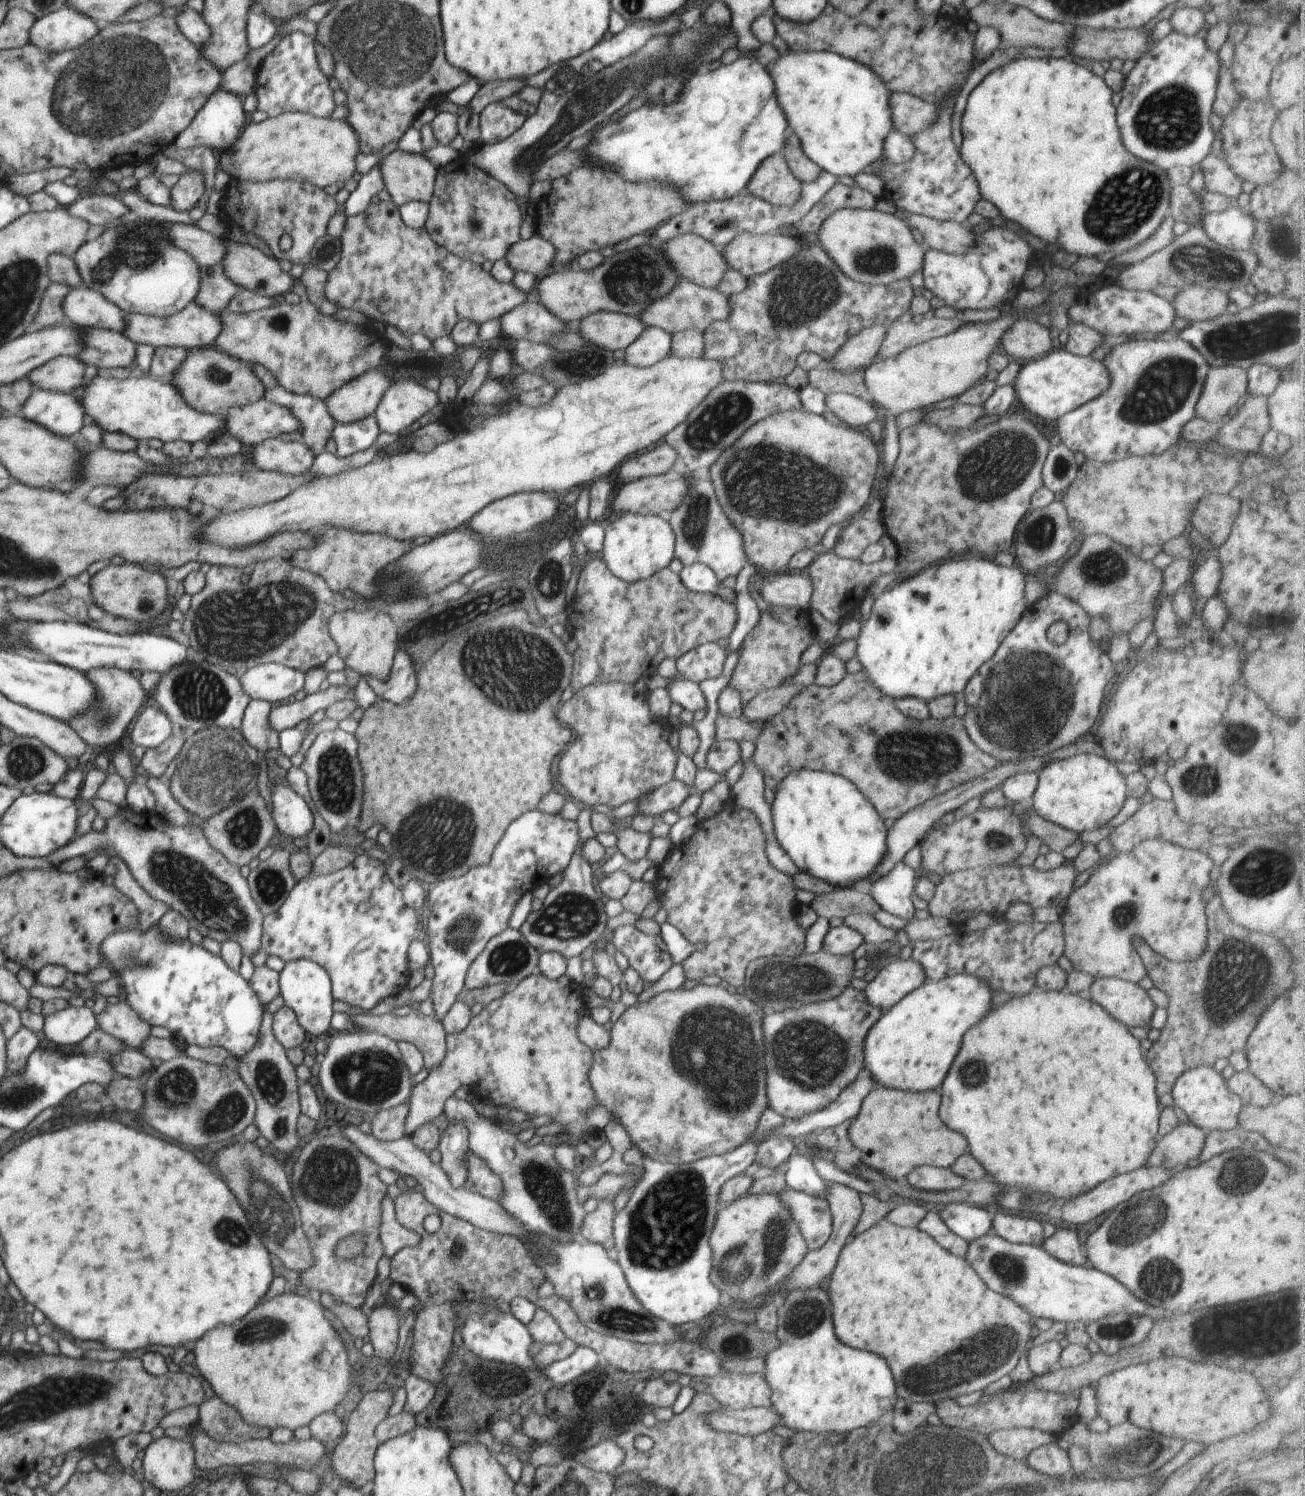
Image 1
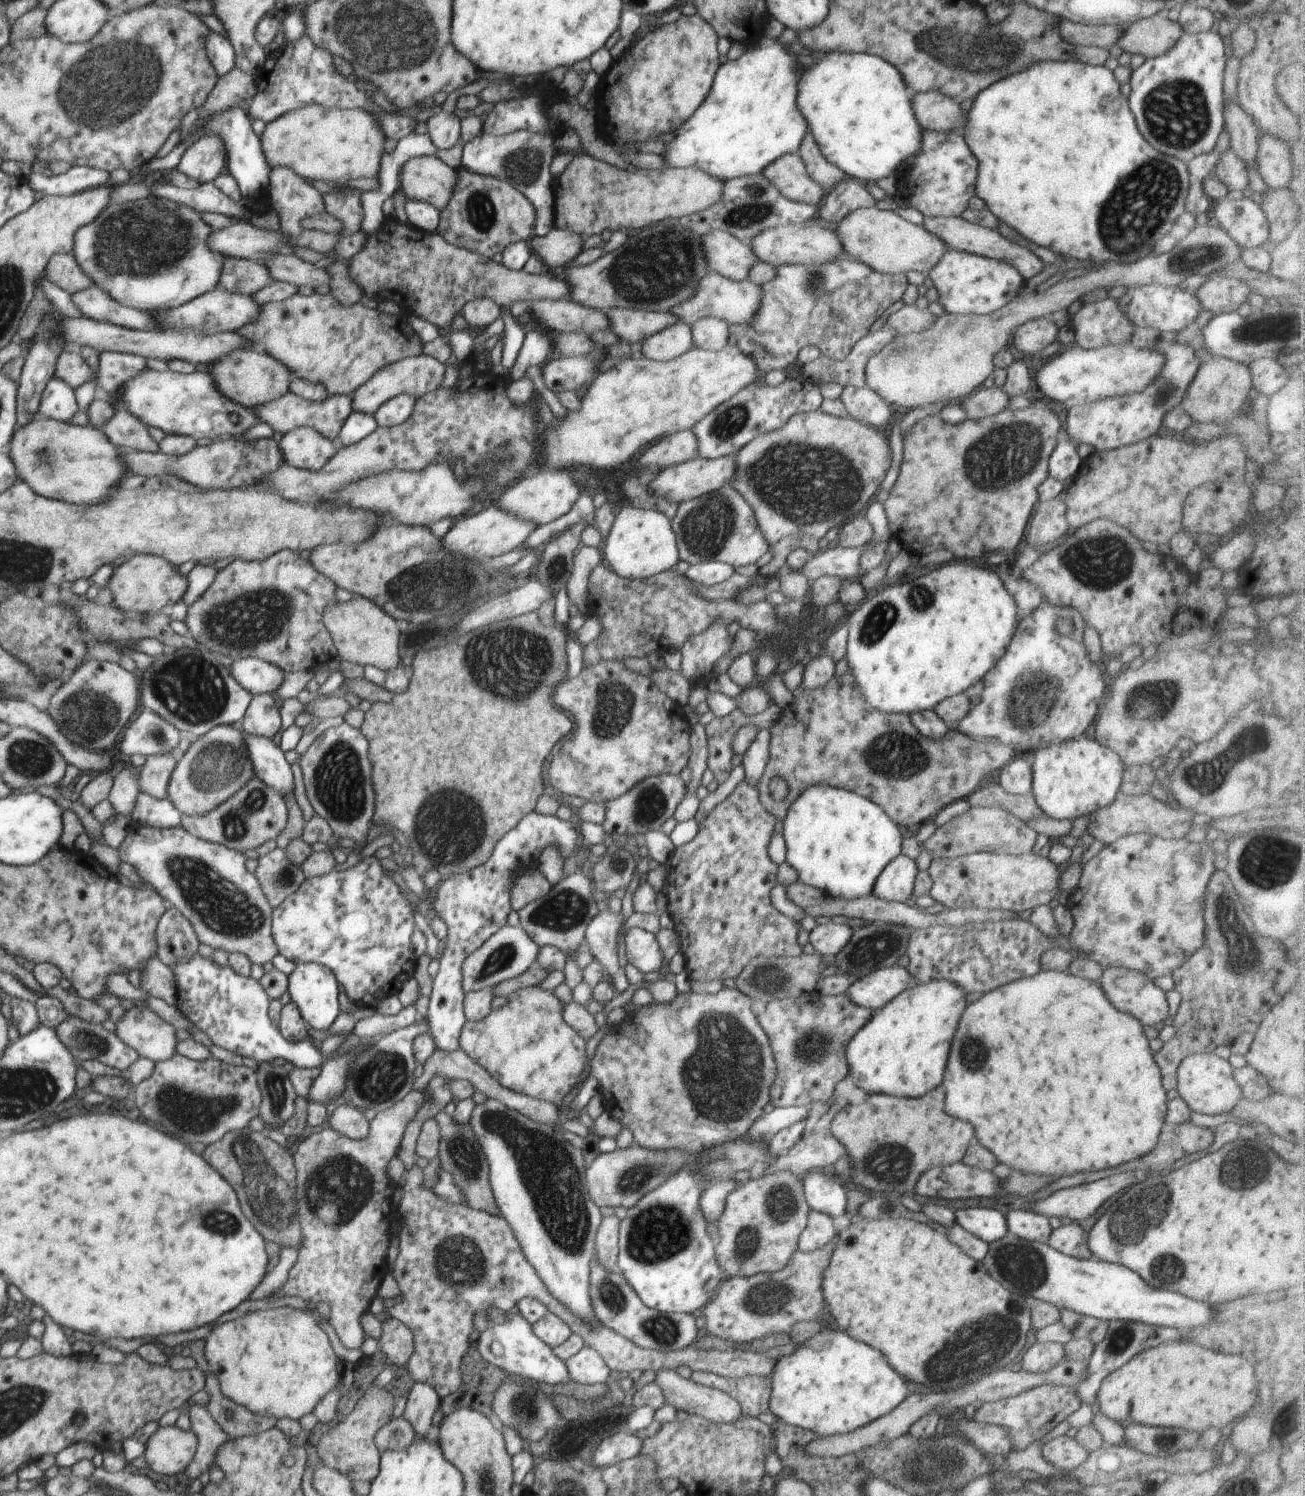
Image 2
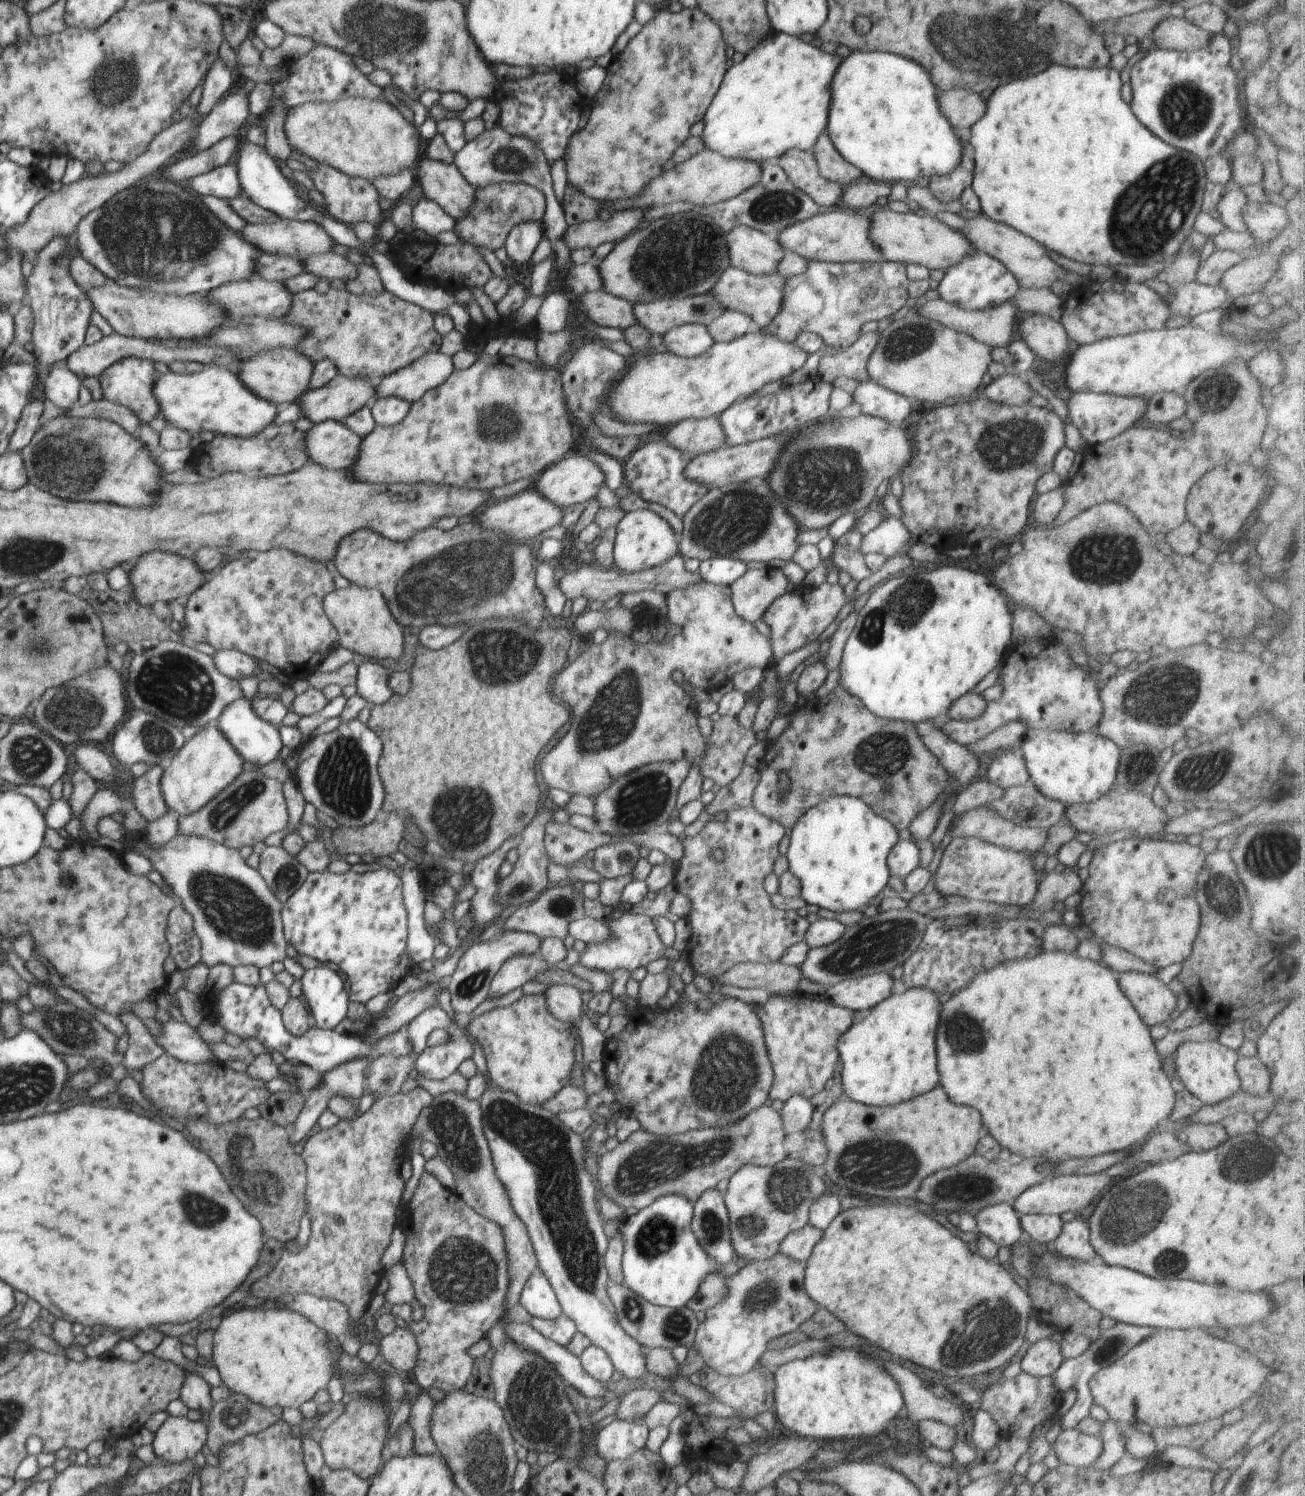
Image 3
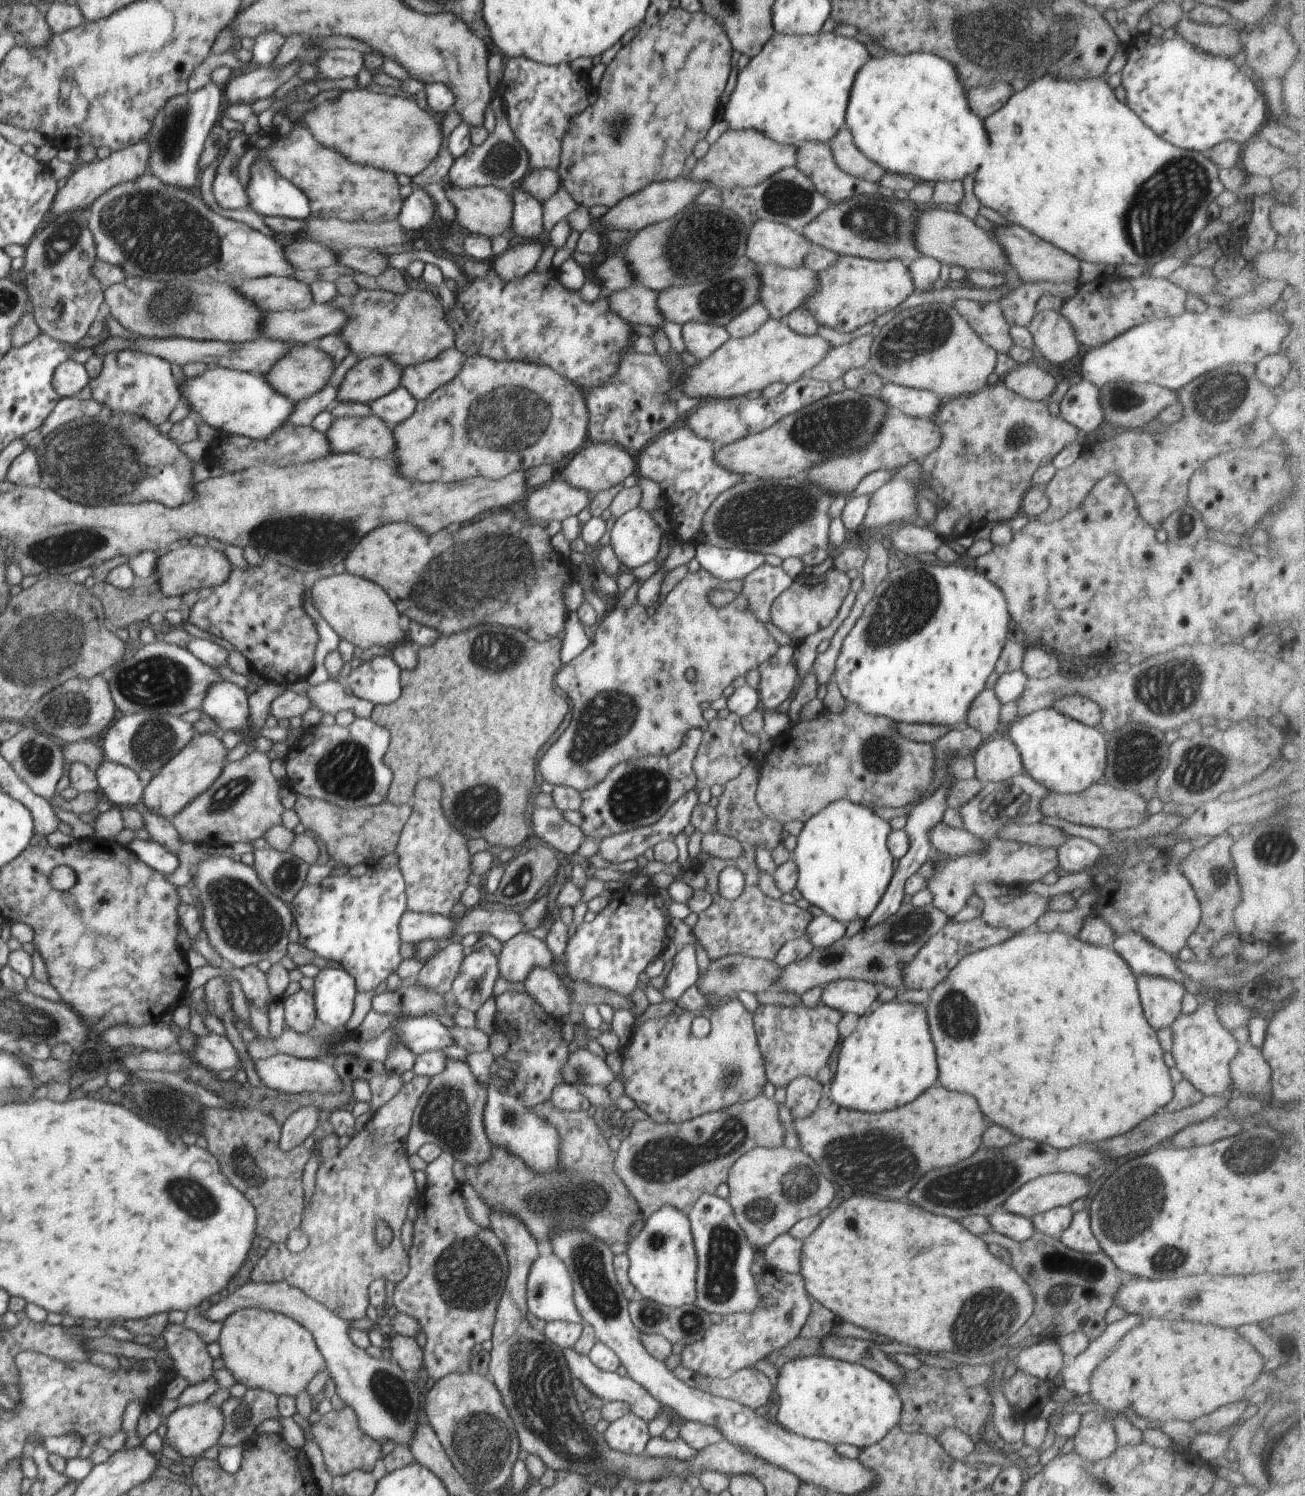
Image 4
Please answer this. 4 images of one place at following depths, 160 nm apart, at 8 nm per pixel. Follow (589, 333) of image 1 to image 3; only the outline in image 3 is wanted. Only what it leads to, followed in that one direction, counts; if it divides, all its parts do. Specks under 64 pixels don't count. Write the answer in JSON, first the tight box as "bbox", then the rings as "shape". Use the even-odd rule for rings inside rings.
{"bbox":[633,292,725,335],"shape":[[[711,292],[685,299],[665,296],[651,303],[638,303],[633,306],[636,325],[648,329],[651,334],[660,335],[683,324],[709,325],[724,312],[725,307],[721,306]]]}

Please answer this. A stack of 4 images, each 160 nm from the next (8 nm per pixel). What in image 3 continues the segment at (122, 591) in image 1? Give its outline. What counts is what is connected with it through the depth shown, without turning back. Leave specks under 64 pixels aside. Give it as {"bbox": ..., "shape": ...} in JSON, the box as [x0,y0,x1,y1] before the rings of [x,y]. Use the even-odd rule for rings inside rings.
{"bbox":[130,552,206,606],"shape":[[[150,552],[134,564],[130,572],[130,585],[134,588],[134,600],[142,606],[158,603],[168,604],[181,596],[190,597],[206,582],[206,572],[198,568],[193,558],[183,558],[179,554]]]}

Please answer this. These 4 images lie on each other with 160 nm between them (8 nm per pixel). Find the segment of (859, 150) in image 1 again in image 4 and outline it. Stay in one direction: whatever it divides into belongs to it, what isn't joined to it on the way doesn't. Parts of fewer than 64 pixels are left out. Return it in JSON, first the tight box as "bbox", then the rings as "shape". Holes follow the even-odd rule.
{"bbox":[845,52,990,183],"shape":[[[878,52],[872,56],[854,78],[850,100],[846,108],[845,126],[852,132],[856,148],[882,166],[888,172],[894,172],[913,178],[916,181],[931,183],[963,181],[968,174],[975,174],[986,158],[990,144],[988,134],[984,132],[982,120],[970,108],[966,92],[956,64],[926,52],[908,55],[894,52]]]}

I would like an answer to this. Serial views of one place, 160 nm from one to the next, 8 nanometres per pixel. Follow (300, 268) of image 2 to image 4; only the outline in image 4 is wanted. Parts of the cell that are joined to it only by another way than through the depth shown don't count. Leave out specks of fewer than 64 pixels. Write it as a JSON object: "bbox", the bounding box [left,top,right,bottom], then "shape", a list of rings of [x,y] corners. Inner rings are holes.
{"bbox":[337,248,390,278],"shape":[[[348,248],[343,249],[337,256],[338,264],[352,268],[355,273],[368,274],[368,277],[376,278],[390,267],[388,262],[390,255],[375,249]]]}

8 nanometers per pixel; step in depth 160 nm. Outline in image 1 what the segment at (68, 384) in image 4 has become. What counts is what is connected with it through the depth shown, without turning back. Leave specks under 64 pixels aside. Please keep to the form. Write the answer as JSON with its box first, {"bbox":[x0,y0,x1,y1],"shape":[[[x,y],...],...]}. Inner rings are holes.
{"bbox":[23,390,84,437],"shape":[[[34,390],[23,404],[23,417],[61,437],[70,437],[84,426],[84,409],[74,393]]]}

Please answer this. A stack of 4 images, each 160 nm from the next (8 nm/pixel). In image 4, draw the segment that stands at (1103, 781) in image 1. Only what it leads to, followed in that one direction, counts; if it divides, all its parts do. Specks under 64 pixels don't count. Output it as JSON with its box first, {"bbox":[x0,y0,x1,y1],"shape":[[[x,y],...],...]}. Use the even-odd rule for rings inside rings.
{"bbox":[1008,708,1106,795],"shape":[[[1055,708],[1030,712],[1009,724],[1008,734],[1016,746],[1027,775],[1049,792],[1076,795],[1105,776],[1106,738],[1093,728],[1066,716]]]}

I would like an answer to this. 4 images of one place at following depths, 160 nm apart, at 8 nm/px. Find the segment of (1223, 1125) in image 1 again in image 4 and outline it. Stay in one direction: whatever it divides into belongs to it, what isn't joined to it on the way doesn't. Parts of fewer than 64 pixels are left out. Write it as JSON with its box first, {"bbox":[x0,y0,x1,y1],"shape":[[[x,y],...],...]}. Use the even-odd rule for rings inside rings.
{"bbox":[1171,1001,1240,1096],"shape":[[[1207,1001],[1190,1014],[1181,1014],[1171,1027],[1174,1066],[1205,1096],[1220,1096],[1232,1087],[1230,1062],[1238,1054],[1240,1043],[1221,1024],[1216,1015],[1215,1002]]]}

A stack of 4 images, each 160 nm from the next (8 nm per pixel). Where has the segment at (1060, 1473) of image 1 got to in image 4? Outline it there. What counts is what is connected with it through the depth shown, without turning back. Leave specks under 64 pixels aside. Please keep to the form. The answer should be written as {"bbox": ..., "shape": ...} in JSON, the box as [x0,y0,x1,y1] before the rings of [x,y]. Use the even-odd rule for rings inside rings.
{"bbox":[1071,1419,1118,1462],"shape":[[[1101,1419],[1096,1426],[1081,1427],[1071,1441],[1074,1442],[1073,1452],[1082,1454],[1082,1458],[1090,1462],[1105,1460],[1118,1448],[1114,1424],[1107,1419]]]}

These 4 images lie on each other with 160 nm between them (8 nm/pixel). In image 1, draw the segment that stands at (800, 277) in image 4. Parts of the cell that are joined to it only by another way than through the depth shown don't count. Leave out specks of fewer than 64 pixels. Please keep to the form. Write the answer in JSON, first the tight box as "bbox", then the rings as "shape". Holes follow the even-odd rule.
{"bbox":[636,279,730,336],"shape":[[[680,279],[668,294],[652,301],[636,318],[646,327],[659,328],[674,336],[683,331],[706,331],[712,322],[726,321],[730,314],[729,297],[722,296],[715,288],[707,289]]]}

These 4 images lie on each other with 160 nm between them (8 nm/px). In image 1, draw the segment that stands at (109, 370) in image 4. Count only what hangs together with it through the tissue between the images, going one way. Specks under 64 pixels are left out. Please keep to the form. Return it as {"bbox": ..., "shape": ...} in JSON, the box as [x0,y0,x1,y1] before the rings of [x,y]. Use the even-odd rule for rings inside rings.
{"bbox":[76,327,135,369],"shape":[[[90,327],[83,334],[85,347],[76,358],[85,366],[97,369],[118,369],[134,366],[135,344],[122,333]]]}

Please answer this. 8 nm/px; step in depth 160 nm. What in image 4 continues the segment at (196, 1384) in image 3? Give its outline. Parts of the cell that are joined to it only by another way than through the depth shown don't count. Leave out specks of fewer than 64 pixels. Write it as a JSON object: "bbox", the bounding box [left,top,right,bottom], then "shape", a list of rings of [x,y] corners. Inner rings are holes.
{"bbox":[162,1323,213,1385],"shape":[[[169,1323],[162,1338],[177,1375],[186,1378],[190,1385],[208,1381],[213,1374],[213,1359],[208,1354],[208,1344],[202,1342],[198,1333],[185,1328],[184,1324]]]}

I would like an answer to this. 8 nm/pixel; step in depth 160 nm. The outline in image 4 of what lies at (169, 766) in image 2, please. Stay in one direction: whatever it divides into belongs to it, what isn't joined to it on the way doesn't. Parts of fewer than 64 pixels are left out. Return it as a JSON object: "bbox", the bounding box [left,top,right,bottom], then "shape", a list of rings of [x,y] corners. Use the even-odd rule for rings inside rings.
{"bbox":[136,803,184,855],"shape":[[[139,803],[136,808],[144,816],[145,829],[152,840],[160,844],[166,853],[177,855],[184,842],[180,840],[178,830],[174,828],[170,820],[160,817],[160,814],[150,812],[142,803]]]}

